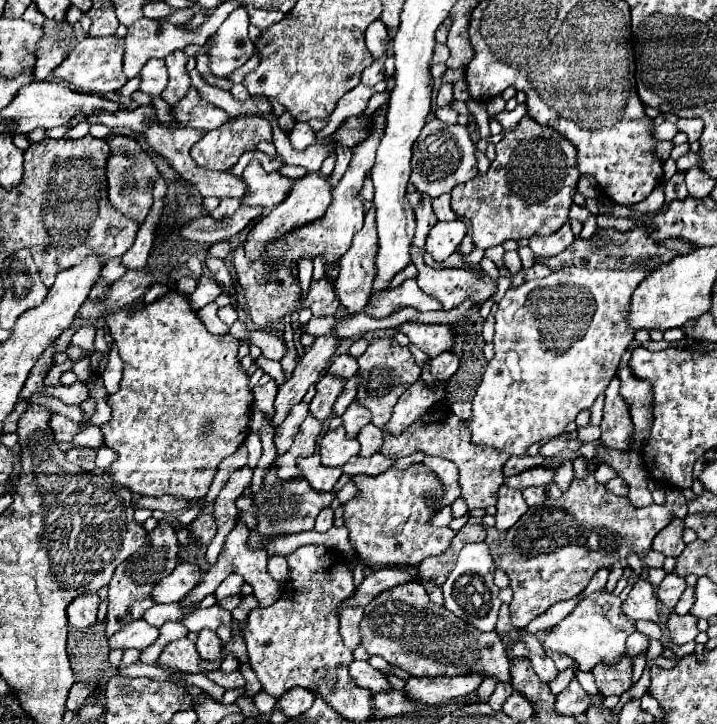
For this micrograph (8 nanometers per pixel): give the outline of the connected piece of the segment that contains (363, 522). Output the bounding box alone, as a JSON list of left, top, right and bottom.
[344,463,456,569]

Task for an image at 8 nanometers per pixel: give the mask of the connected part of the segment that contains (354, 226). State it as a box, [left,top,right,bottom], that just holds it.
[232,119,384,329]

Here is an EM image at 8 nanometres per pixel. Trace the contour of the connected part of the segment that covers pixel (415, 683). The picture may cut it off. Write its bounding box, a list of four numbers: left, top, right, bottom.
[404,675,482,703]

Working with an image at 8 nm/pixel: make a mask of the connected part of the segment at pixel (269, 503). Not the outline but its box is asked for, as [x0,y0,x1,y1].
[248,459,334,549]

